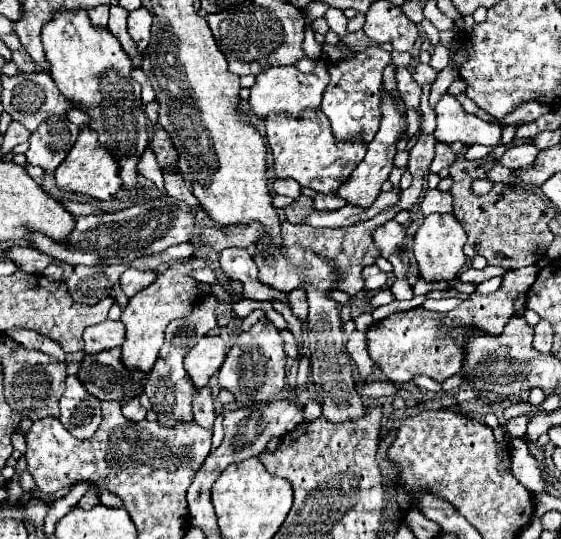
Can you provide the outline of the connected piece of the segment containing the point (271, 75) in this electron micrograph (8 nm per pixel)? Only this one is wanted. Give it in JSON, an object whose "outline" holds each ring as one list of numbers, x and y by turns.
{"outline":[[318,63,314,73,300,73,296,67,274,67,274,69,266,69,260,75,256,75,256,83,250,89,250,99,248,105,252,109,252,113,258,119,264,119,266,113,274,111,274,113,290,113,290,115,300,115,304,109,320,109,318,103,322,101,322,91,326,87,326,79,328,71,326,71,326,63]]}

